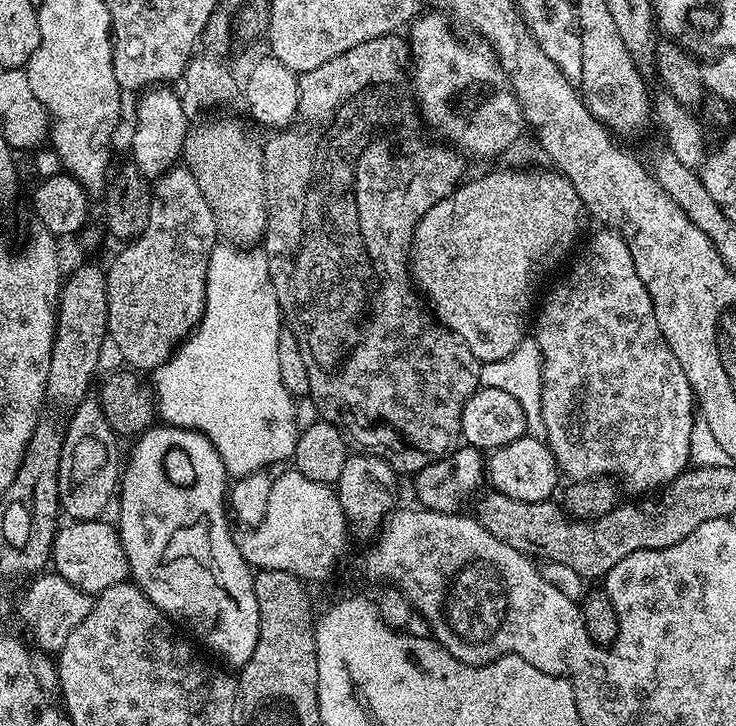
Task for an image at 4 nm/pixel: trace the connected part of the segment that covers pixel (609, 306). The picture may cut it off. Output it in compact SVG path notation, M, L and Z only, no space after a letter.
M600 230L596 237L584 248L584 253L571 261L572 269L552 288L552 293L543 300L534 320L534 339L538 342L542 354L542 418L546 443L551 448L556 467L572 480L588 480L591 476L610 476L622 485L623 491L652 494L663 489L674 478L678 478L689 467L692 456L692 416L694 420L694 393L686 378L686 370L674 358L674 350L666 342L654 314L654 306L638 270L634 268L634 258L628 249L624 237L615 230Z

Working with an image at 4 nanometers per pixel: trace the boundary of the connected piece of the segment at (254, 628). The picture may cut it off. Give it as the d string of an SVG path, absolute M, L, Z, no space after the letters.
M153 426L135 437L133 444L136 445L133 446L132 453L129 456L127 453L126 463L123 465L118 485L118 504L120 500L118 531L120 541L124 547L124 553L128 559L128 571L131 579L136 587L141 588L148 595L154 607L159 608L165 616L175 618L177 621L179 621L178 619L185 620L190 627L195 628L197 638L205 640L225 660L225 662L223 661L225 665L236 664L235 666L242 666L248 661L250 654L254 654L254 646L258 642L258 602L252 604L252 596L254 595L254 586L252 585L253 569L242 558L237 537L234 532L232 536L231 530L228 529L230 512L226 507L226 501L228 499L230 477L226 466L218 454L218 450L210 442L210 438L205 436L203 432L194 431L193 428Z

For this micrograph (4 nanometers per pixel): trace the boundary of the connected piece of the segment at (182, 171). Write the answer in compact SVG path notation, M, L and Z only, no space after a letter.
M174 166L170 171L164 172L163 175L157 177L153 183L150 213L143 227L141 235L133 237L114 258L110 266L107 265L105 269L105 276L107 278L106 294L107 294L107 328L109 341L118 348L119 354L129 363L127 364L131 369L143 372L155 371L156 367L162 365L172 356L176 348L180 346L191 335L193 329L200 323L204 316L205 310L205 286L206 274L209 268L210 254L216 248L219 239L219 232L217 230L217 223L214 222L213 211L210 210L209 203L206 202L205 195L198 187L197 179L194 178L191 171L183 166Z

